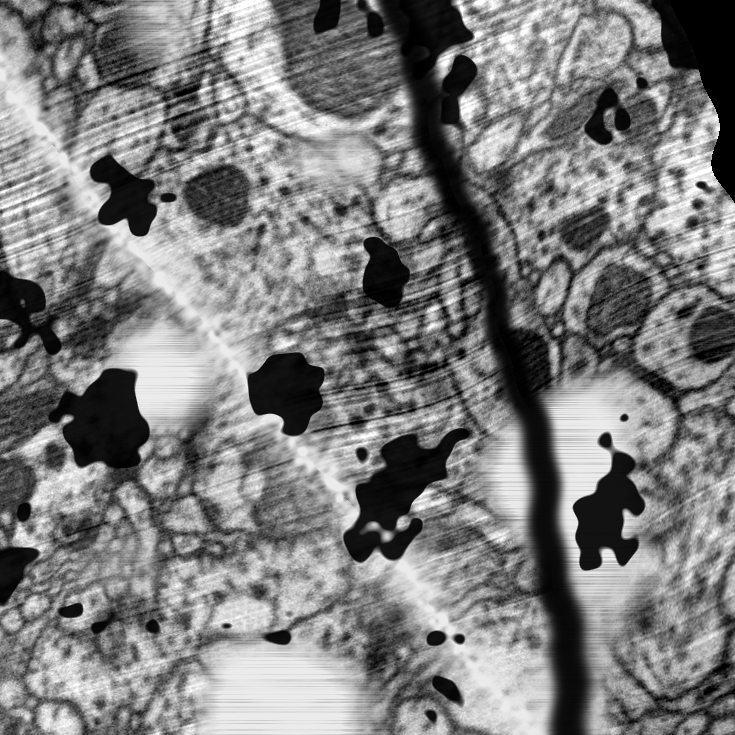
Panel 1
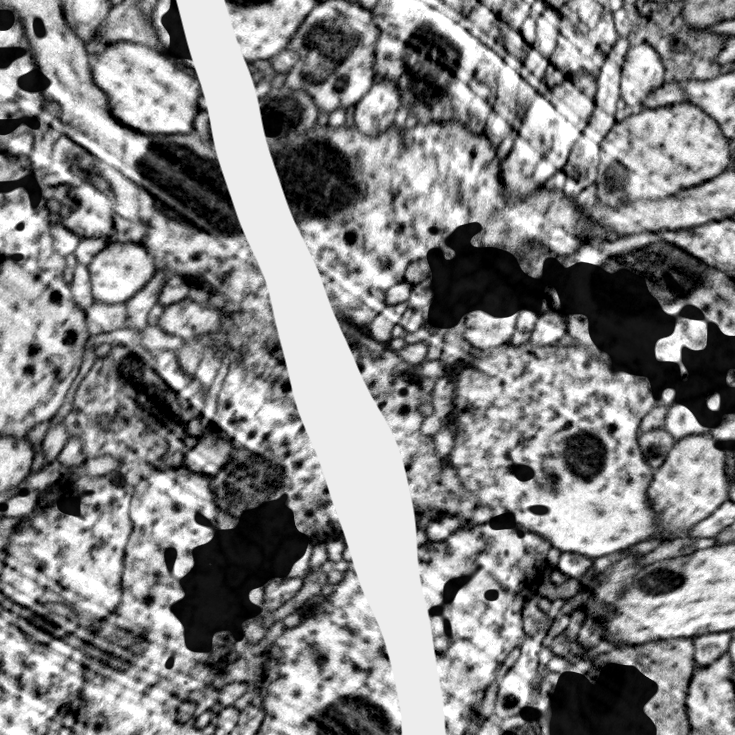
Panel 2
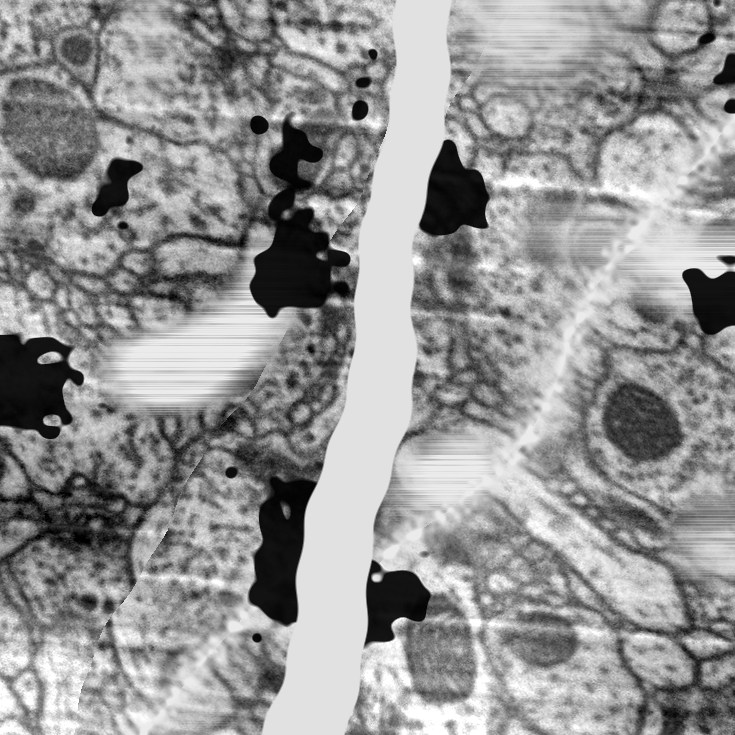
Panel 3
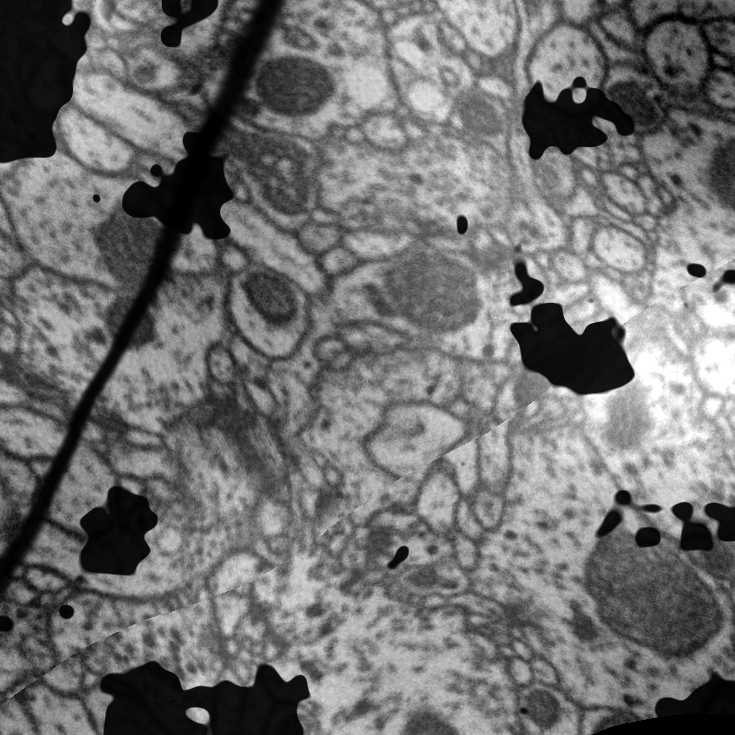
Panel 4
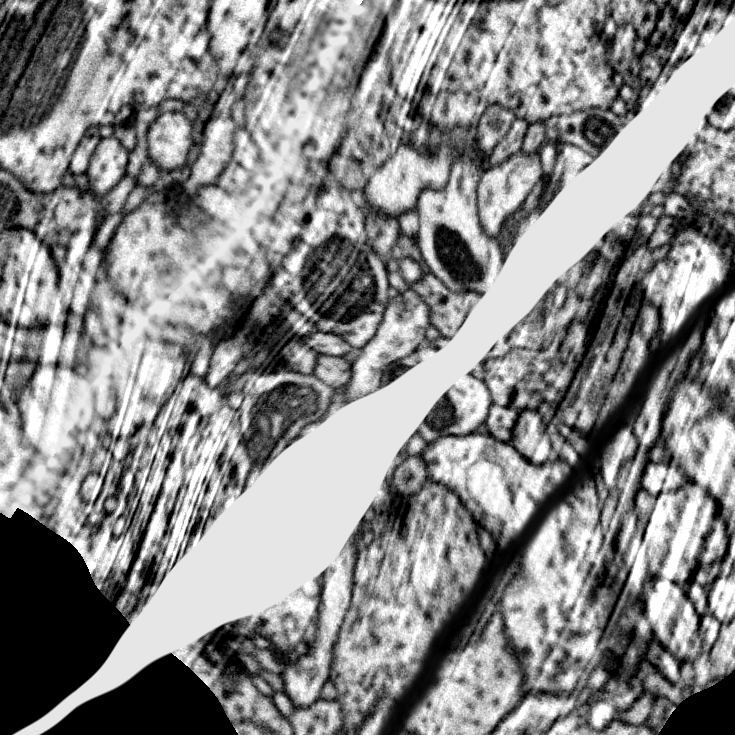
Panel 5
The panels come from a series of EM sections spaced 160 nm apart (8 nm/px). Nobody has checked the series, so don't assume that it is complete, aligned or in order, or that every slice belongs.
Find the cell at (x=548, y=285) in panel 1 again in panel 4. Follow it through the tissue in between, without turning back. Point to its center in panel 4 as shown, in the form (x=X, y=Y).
(x=384, y=131)

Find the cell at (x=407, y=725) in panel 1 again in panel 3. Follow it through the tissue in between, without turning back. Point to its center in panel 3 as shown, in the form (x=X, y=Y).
(x=244, y=8)

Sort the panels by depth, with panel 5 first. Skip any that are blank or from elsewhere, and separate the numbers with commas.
5, 4, 3, 2, 1

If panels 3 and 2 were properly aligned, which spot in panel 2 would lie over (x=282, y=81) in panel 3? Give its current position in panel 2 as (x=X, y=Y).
(x=81, y=416)

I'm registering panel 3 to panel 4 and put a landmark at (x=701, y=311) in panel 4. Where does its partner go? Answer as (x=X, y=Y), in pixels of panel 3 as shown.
(x=311, y=45)

